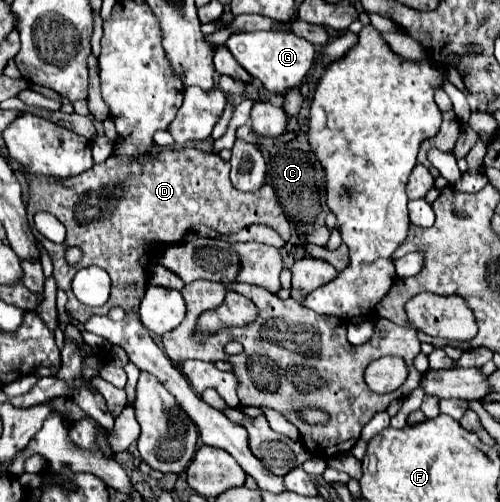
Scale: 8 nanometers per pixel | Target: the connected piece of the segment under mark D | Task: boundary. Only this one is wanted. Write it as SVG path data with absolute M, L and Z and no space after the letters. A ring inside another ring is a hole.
M184 147L162 149L142 157L108 157L104 163L98 163L92 169L68 179L28 177L28 221L32 233L40 243L44 243L52 257L58 287L62 287L68 295L66 311L72 311L72 317L80 323L86 323L86 319L92 315L108 315L112 307L122 307L126 313L136 313L150 279L150 269L142 265L140 259L156 257L166 245L180 243L194 231L196 225L210 227L220 235L232 235L248 225L260 223L272 227L284 241L288 241L290 223L276 199L274 189L264 185L256 195L244 195L232 187L228 171L230 165L220 155ZM38 211L48 211L64 223L64 245L48 241L34 227L32 217ZM68 245L76 245L84 251L84 259L78 265L68 265L64 261L64 249ZM90 265L102 267L112 279L110 301L100 309L90 309L74 299L72 293L72 277L82 267Z

